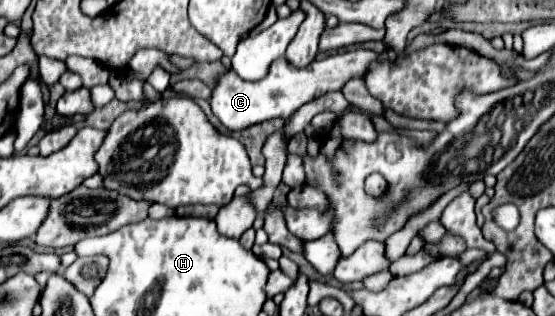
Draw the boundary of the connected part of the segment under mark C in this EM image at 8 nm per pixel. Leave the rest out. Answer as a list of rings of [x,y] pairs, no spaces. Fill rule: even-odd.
[[[350,50],[344,54],[332,54],[324,60],[314,60],[306,68],[294,68],[286,64],[286,58],[278,58],[270,64],[268,74],[262,80],[248,82],[242,80],[232,68],[222,72],[212,88],[210,106],[212,112],[220,118],[220,122],[228,130],[244,130],[246,126],[270,120],[270,118],[290,118],[294,110],[298,110],[302,104],[334,90],[342,90],[342,86],[350,78],[364,78],[370,70],[370,64],[378,58],[372,50]]]

